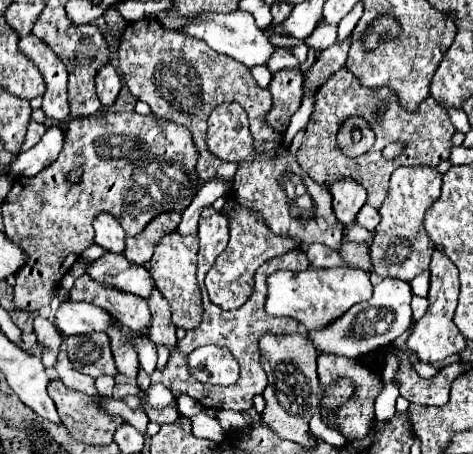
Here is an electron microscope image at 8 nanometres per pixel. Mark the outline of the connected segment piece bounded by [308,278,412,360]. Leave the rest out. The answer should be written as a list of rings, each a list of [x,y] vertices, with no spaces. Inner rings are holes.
[[[384,278],[380,284],[374,286],[374,294],[368,302],[360,302],[352,306],[352,310],[348,310],[344,318],[332,322],[332,326],[326,326],[324,330],[312,330],[308,334],[318,350],[356,360],[380,346],[392,344],[400,334],[404,334],[410,328],[412,324],[410,300],[412,300],[412,292],[406,282],[396,278]]]

